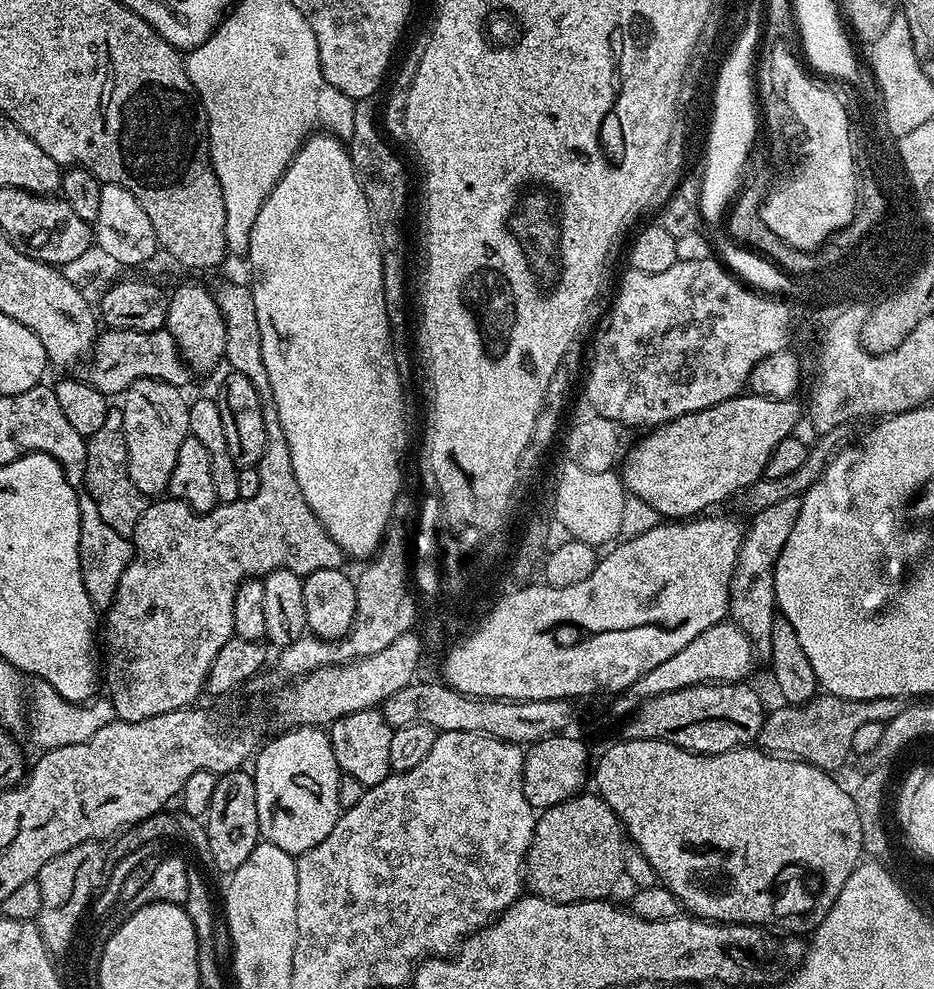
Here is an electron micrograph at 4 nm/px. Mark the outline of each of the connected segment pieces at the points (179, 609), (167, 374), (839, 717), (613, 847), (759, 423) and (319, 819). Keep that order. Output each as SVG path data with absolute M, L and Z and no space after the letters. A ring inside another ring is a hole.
M228 280L225 284L220 284L217 288L214 288L214 295L218 310L226 322L224 360L226 364L229 364L227 367L231 371L238 374L246 374L246 378L250 378L250 383L253 384L254 390L258 390L258 398L262 404L262 422L266 422L265 449L262 450L262 458L255 466L259 477L258 494L254 498L238 499L229 504L217 503L216 507L202 513L193 512L192 508L183 504L181 500L156 498L149 503L148 509L142 514L142 518L138 518L138 526L132 531L130 537L132 542L132 561L128 563L126 570L122 574L122 582L118 582L118 590L114 594L114 602L106 609L105 616L108 617L105 620L103 617L102 620L102 660L104 663L102 680L103 683L108 683L106 699L113 706L115 719L125 720L126 722L142 722L146 718L154 718L154 714L166 714L170 710L186 708L195 705L199 701L196 699L199 698L200 692L202 696L202 693L205 691L208 675L210 674L210 666L214 662L214 658L218 658L218 650L222 650L222 646L226 646L226 642L234 634L234 594L243 580L263 578L269 572L279 568L294 570L294 574L298 574L303 578L314 574L314 570L334 570L335 568L344 568L346 564L343 550L330 538L330 534L324 529L322 522L318 522L318 518L310 510L310 506L306 506L306 502L302 498L302 490L298 490L298 478L294 478L294 470L290 462L290 448L286 446L286 434L282 430L282 422L278 422L278 406L274 402L274 394L270 390L270 378L266 378L266 362L262 362L262 334L258 330L258 310L254 310L254 294L251 287L247 283L235 284L234 281Z
M167 327L143 332L142 330L118 330L109 328L97 335L96 343L87 361L88 383L112 398L114 394L122 394L134 382L142 378L161 380L172 384L175 388L183 389L184 383L190 377L190 369L180 356L174 338L168 333ZM92 360L92 361L91 361ZM89 363L89 364L88 364Z
M818 694L805 704L784 704L767 713L758 737L759 747L794 760L804 760L824 772L835 773L852 752L854 734L866 722L885 725L906 707L903 699L870 698L855 700Z
M577 794L570 800L563 800L562 803L556 804L553 808L545 808L537 815L536 818L536 835L532 837L532 845L528 847L528 855L524 858L524 867L526 869L526 888L531 895L541 896L550 902L562 902L563 904L573 904L574 902L582 902L583 900L602 900L611 897L612 887L624 876L624 854L626 851L626 833L624 825L620 823L620 819L614 814L614 810L610 810L610 806L598 794L592 796L584 796L585 794Z
M741 394L718 406L691 412L667 424L653 427L649 436L634 450L634 455L624 464L622 479L624 487L644 504L649 504L660 518L696 518L707 513L723 500L731 501L737 492L760 479L770 462L774 446L782 438L797 431L796 423L802 420L802 408L795 399L771 400L751 394Z
M292 726L281 736L276 736L268 745L261 747L254 757L254 775L258 794L258 826L261 837L267 843L286 850L291 856L299 857L306 850L318 846L338 822L341 814L338 802L338 782L342 775L334 758L328 732L320 726Z

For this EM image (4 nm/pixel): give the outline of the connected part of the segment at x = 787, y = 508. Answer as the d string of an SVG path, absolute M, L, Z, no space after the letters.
M801 497L785 498L774 506L766 506L766 510L755 513L744 530L744 541L738 554L736 569L732 575L730 586L730 602L728 616L731 623L737 624L748 635L752 643L753 653L764 662L771 661L770 626L778 614L776 607L776 591L774 590L774 574L776 560L782 554L782 546L786 546L786 538L790 538L790 530L794 530L794 522L798 522L798 510Z

